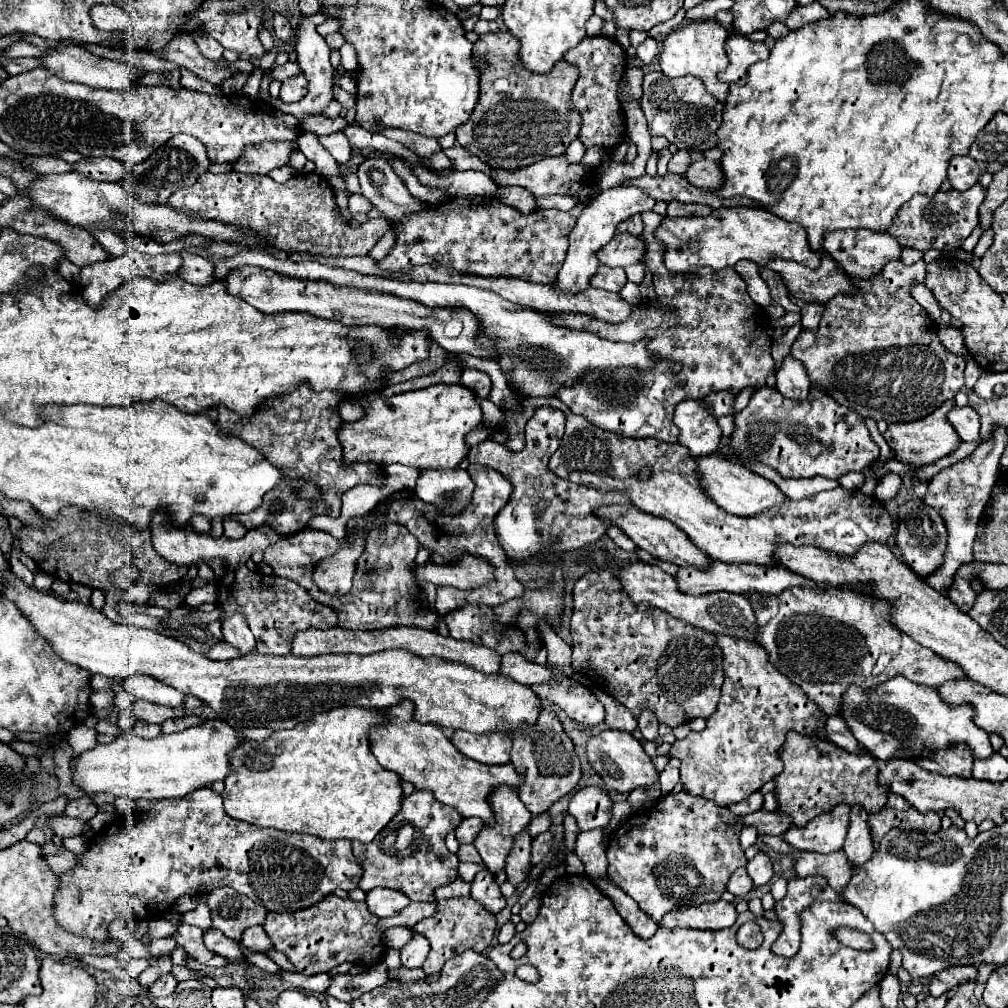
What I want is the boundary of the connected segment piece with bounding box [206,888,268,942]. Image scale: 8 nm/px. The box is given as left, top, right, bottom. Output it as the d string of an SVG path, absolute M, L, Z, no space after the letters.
M232 888L212 890L206 898L212 910L212 928L222 930L228 938L236 942L246 928L262 924L268 914L262 906L258 906L250 898L244 898Z

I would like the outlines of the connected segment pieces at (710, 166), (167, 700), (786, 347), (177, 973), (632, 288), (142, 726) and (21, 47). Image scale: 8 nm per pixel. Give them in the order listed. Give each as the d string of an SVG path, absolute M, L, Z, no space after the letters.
M700 160L694 162L688 172L686 172L686 180L698 188L708 188L708 190L716 190L718 186L722 186L722 168L718 166L718 162L712 160Z
M134 674L130 678L124 680L124 686L126 690L130 690L138 700L146 700L146 702L154 702L154 704L160 704L160 706L174 706L174 708L180 708L184 706L184 696L174 690L172 686L166 686L164 682L158 682L156 678L150 678L150 676L142 676L142 674Z
M796 324L796 326L788 328L788 332L786 332L780 340L774 342L774 346L772 346L772 358L776 360L776 368L780 366L782 358L786 358L786 356L790 354L790 346L792 346L792 342L796 340L796 336L800 334L800 330L802 330L802 326Z
M174 966L172 968L172 976L176 978L176 980L196 980L196 978L204 978L206 974L204 972L194 972L194 970L190 970L190 968L186 968L186 966Z
M628 282L619 294L626 302L630 302L630 304L638 305L641 302L639 286L633 282Z
M138 720L134 724L134 734L140 736L140 738L156 738L156 736L162 734L162 728L158 724L148 724L148 722Z
M20 40L20 42L12 44L10 48L6 48L6 52L8 52L8 56L10 56L10 58L22 58L22 56L34 56L34 58L38 58L38 56L46 54L46 52L44 52L44 50L40 50L38 46L30 44L30 42L24 42L24 40Z

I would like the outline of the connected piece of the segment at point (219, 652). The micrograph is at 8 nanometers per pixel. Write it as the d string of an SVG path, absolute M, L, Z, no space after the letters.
M218 642L218 644L214 644L210 650L208 650L208 656L212 658L212 660L234 660L234 658L238 658L238 656L242 656L242 654L238 654L238 648L234 648L234 646L230 646L228 642Z

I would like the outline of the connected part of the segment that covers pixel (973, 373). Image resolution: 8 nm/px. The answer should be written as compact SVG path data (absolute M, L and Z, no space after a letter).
M973 358L969 359L966 362L966 367L964 370L965 386L968 389L973 389L982 372L983 368L976 362L976 360Z

